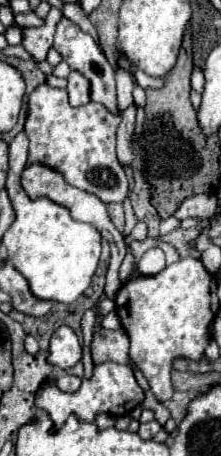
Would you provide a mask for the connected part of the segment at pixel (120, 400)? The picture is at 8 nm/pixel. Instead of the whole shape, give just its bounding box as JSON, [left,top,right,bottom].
[37,361,143,431]

